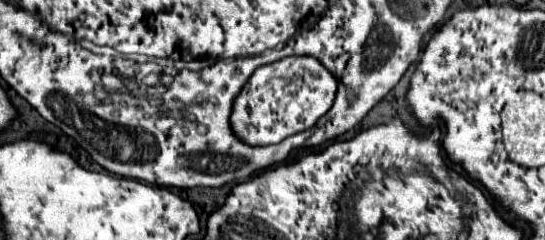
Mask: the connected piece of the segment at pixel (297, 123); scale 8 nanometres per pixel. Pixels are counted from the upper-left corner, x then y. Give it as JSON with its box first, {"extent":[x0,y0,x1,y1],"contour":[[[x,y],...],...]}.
{"extent":[230,56,336,146],"contour":[[[288,56],[258,68],[234,98],[230,126],[248,146],[278,144],[284,138],[312,128],[332,106],[336,78],[314,56]]]}

